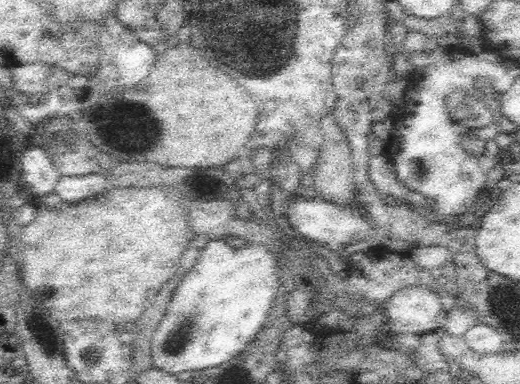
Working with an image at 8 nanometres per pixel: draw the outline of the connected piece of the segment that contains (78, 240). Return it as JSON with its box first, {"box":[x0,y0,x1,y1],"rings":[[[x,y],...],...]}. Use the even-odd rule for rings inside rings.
{"box":[17,186,197,324],"rings":[[[177,186],[175,188],[161,188],[161,196],[159,196],[159,188],[119,188],[111,187],[107,192],[96,194],[93,198],[87,198],[77,202],[77,204],[67,204],[63,202],[57,207],[38,206],[38,211],[33,222],[22,226],[20,237],[17,243],[20,253],[22,254],[21,277],[22,284],[31,292],[31,298],[35,304],[39,304],[41,308],[49,310],[51,314],[59,321],[63,318],[67,320],[83,320],[83,318],[97,318],[97,320],[107,320],[115,322],[115,324],[125,324],[125,322],[135,322],[153,302],[155,294],[161,290],[161,286],[173,278],[173,274],[179,268],[179,260],[183,253],[187,253],[195,248],[197,244],[189,242],[193,240],[191,236],[190,226],[188,225],[188,212],[183,206],[186,200],[183,196],[183,190]]]}

